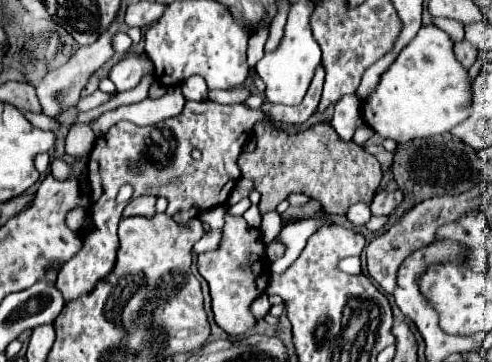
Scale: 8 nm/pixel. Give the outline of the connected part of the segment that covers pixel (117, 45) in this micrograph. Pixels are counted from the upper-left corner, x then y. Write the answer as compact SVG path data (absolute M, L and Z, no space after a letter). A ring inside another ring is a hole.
M122 31L116 33L116 37L114 37L114 49L116 49L116 53L124 55L130 49L130 45L132 45L132 39L126 33L122 33Z

